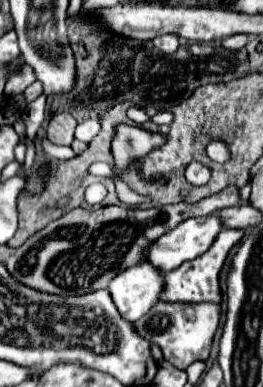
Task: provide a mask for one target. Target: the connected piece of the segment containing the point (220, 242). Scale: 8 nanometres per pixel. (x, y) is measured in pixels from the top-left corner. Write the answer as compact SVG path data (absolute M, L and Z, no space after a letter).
M223 229L213 247L209 251L205 251L205 255L183 263L181 267L169 271L165 275L165 291L161 293L161 301L185 301L185 303L201 303L201 301L213 301L213 303L221 303L221 289L219 289L219 275L221 269L227 261L229 251L233 249L233 245L237 245L241 239L245 237L245 231L239 229Z

